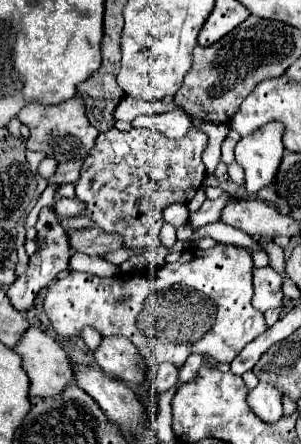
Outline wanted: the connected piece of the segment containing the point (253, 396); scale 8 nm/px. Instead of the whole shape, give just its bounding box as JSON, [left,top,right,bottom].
[246,382,282,424]

